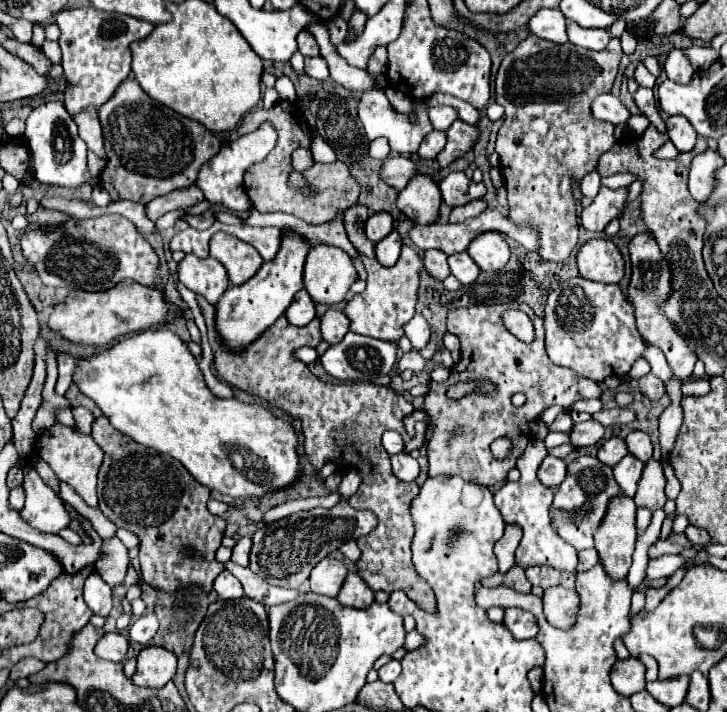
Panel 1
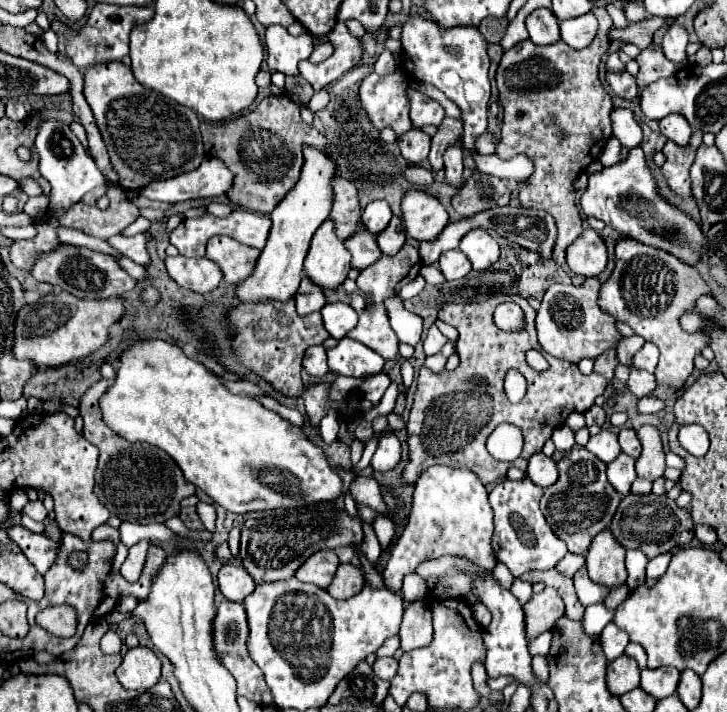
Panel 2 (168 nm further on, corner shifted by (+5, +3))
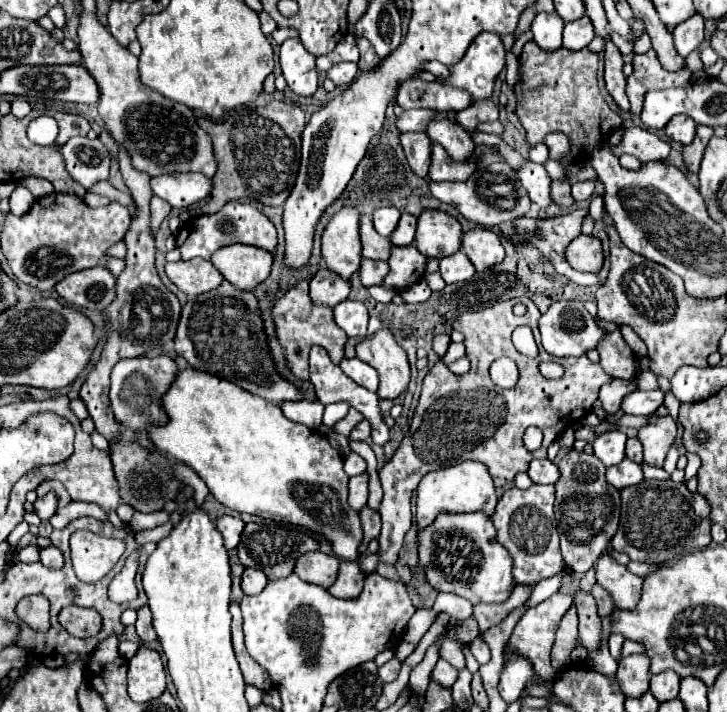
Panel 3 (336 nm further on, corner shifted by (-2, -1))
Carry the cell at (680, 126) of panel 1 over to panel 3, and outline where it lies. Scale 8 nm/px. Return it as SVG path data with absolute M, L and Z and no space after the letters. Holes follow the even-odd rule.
M674 116L666 124L664 132L670 140L676 140L680 144L690 144L694 140L694 134L696 134L696 122L688 116Z

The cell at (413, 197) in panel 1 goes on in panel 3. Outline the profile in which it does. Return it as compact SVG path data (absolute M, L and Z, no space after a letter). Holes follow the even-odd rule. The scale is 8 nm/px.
M426 208L418 216L418 228L416 228L416 248L426 258L446 258L460 250L462 242L462 228L460 222L446 214L444 210Z

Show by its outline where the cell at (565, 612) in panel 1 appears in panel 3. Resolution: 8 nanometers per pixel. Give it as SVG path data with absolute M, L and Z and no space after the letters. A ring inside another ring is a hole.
M556 592L556 596L550 596L548 600L544 600L542 604L534 606L534 608L528 608L526 614L520 618L520 622L516 624L512 636L510 636L508 648L526 656L534 664L534 672L536 672L538 678L554 680L554 676L556 676L556 672L552 672L552 666L550 666L550 650L552 650L552 644L554 644L554 638L556 638L558 624L562 620L562 616L568 612L570 606L572 606L572 596Z

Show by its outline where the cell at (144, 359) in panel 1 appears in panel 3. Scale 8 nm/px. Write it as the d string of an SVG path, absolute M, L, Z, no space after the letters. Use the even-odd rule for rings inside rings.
M184 368L176 374L172 386L162 398L162 410L168 416L166 424L148 424L150 442L174 460L190 466L208 486L210 494L224 506L240 514L254 514L262 518L284 520L320 532L332 542L334 554L342 560L354 562L358 558L358 544L362 542L360 516L348 506L348 476L342 470L344 458L322 438L316 430L288 420L278 404L266 402L238 384L224 378Z

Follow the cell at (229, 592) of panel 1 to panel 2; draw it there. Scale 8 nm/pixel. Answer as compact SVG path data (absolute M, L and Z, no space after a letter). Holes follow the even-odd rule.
M223 566L219 572L219 588L227 600L243 602L243 598L253 592L255 582L249 572L245 572L245 568Z

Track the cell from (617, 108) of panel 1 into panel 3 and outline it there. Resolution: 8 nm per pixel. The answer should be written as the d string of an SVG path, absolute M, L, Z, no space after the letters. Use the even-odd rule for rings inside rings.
M626 128L622 134L620 144L610 146L610 152L614 156L622 156L622 154L630 154L636 156L640 162L650 162L650 160L666 160L670 154L670 144L660 140L654 132L646 130L646 128Z

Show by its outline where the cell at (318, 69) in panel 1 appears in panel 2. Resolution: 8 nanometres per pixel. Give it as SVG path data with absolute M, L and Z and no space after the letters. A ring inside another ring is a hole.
M323 42L323 44L315 46L315 50L313 50L313 54L311 54L309 60L315 62L315 64L317 64L317 62L323 62L325 58L329 58L329 56L333 54L333 50L335 50L335 48L333 48L331 42Z

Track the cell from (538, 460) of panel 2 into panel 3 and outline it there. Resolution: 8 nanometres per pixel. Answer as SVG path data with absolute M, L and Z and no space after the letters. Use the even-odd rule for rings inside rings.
M546 458L546 460L532 460L528 476L532 478L534 484L556 484L560 472L558 466Z

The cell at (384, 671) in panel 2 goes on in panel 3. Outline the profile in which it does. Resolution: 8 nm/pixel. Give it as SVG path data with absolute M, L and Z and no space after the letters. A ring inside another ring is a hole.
M392 658L392 660L388 660L378 672L380 672L380 678L382 678L382 682L392 682L392 680L396 680L398 678L398 672L400 672L400 660L398 658Z

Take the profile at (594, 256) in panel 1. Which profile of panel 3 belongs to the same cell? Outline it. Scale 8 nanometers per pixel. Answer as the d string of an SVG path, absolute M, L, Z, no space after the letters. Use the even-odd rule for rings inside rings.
M580 234L576 240L570 242L570 246L566 250L566 260L578 272L598 274L604 266L602 242L596 236Z

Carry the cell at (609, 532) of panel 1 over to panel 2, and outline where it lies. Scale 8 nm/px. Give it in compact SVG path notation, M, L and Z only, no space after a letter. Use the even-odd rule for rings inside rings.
M609 530L597 534L587 554L589 578L607 588L617 588L627 582L625 548L613 538Z

